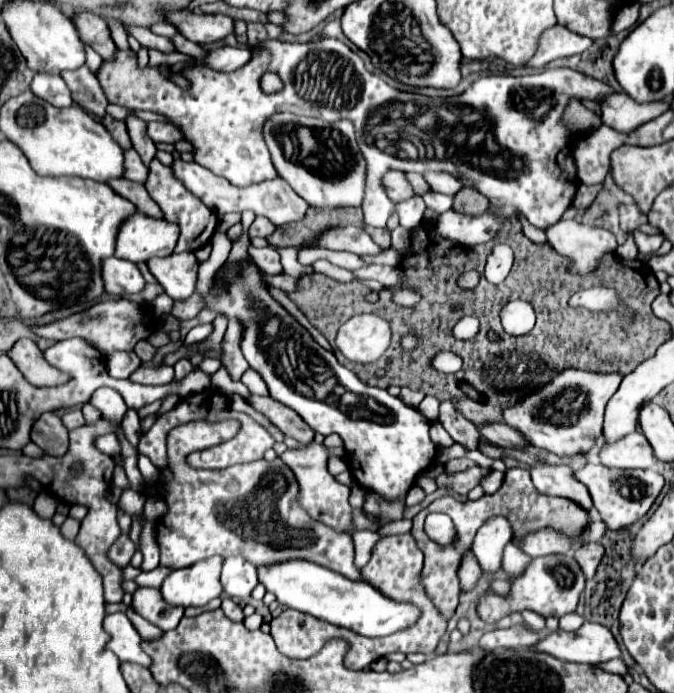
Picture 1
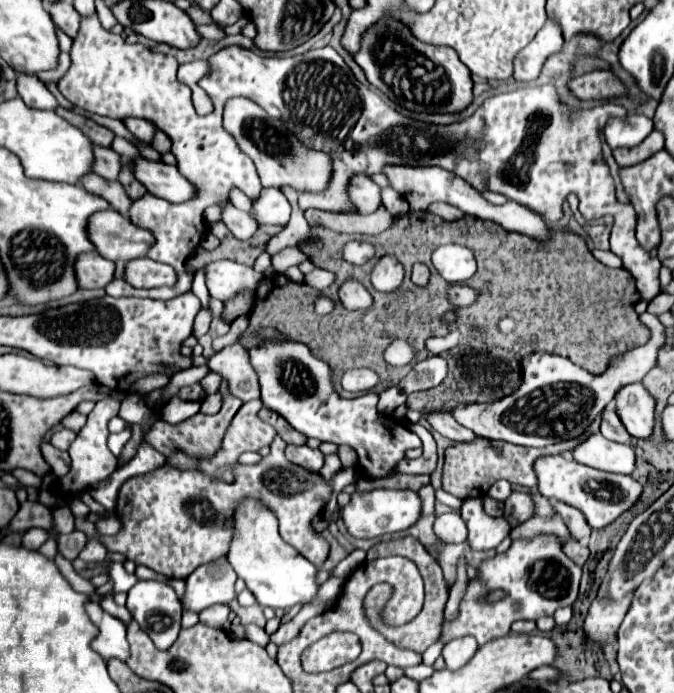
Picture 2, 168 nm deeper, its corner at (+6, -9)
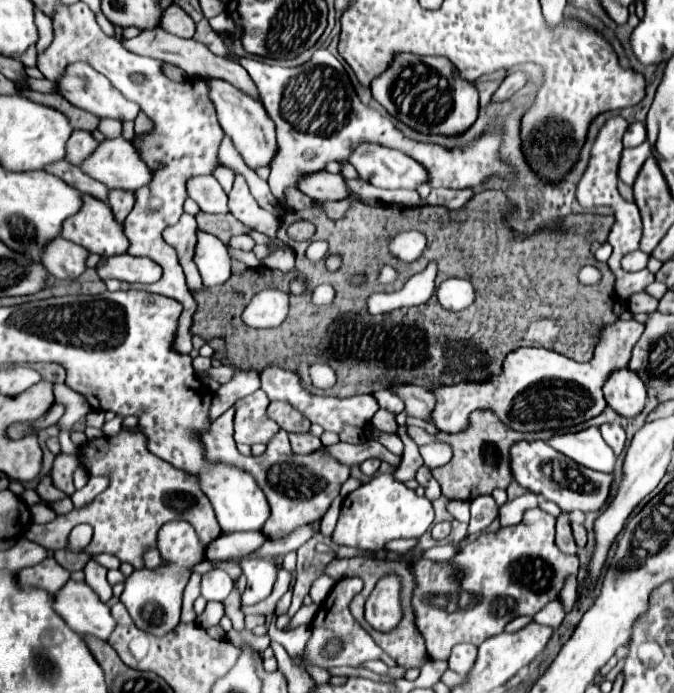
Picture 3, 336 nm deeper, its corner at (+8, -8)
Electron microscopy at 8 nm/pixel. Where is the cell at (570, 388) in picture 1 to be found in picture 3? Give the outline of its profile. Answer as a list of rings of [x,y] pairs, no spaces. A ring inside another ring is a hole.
[[[616,321],[600,333],[600,343],[596,345],[594,357],[588,363],[576,363],[556,351],[540,347],[522,347],[512,351],[504,369],[498,377],[486,383],[458,383],[450,387],[440,387],[434,391],[436,407],[432,411],[432,423],[446,433],[460,433],[470,427],[470,413],[476,409],[492,411],[502,423],[514,431],[538,433],[538,431],[558,431],[572,425],[580,425],[606,407],[602,385],[610,371],[626,369],[632,357],[632,349],[644,333],[644,323],[640,321]]]

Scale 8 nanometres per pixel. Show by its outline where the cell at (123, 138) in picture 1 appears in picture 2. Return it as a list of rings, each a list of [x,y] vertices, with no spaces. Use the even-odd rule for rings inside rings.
[[[58,106],[56,112],[58,112],[62,118],[66,118],[68,122],[72,122],[76,128],[80,128],[94,144],[100,144],[100,146],[110,146],[110,144],[112,144],[114,134],[112,134],[108,128],[96,124],[94,120],[88,120],[88,118],[84,118],[84,116],[78,116],[78,114],[74,114],[74,112],[62,108],[62,106]]]

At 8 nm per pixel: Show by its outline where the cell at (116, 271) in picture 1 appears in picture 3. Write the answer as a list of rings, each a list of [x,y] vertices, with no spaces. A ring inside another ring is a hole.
[[[58,237],[46,247],[46,251],[42,253],[42,261],[46,271],[56,279],[74,281],[86,271],[88,255],[90,251],[84,249],[82,245]]]

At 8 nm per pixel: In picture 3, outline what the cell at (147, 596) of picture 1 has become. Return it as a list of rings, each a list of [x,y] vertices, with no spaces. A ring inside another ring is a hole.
[[[170,521],[162,525],[158,533],[158,551],[168,561],[168,565],[154,571],[152,569],[134,571],[126,581],[120,601],[126,605],[138,629],[146,633],[154,633],[156,637],[164,637],[180,623],[182,591],[190,579],[190,567],[204,559],[204,547],[200,545],[198,535],[194,533],[188,521]]]

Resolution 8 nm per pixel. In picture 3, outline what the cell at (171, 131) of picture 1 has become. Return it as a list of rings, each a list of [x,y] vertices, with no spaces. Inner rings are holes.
[[[74,63],[66,67],[66,73],[62,77],[62,81],[58,81],[58,91],[64,99],[68,99],[74,107],[80,107],[100,119],[118,119],[118,121],[134,121],[140,107],[132,101],[128,101],[120,91],[116,91],[112,87],[112,83],[98,73],[96,69],[92,69],[88,63]]]

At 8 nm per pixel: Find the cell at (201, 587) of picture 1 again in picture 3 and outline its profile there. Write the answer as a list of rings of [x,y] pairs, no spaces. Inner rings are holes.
[[[212,569],[202,575],[200,593],[206,601],[224,601],[232,593],[232,587],[234,587],[234,581],[230,579],[230,575],[226,571]]]

